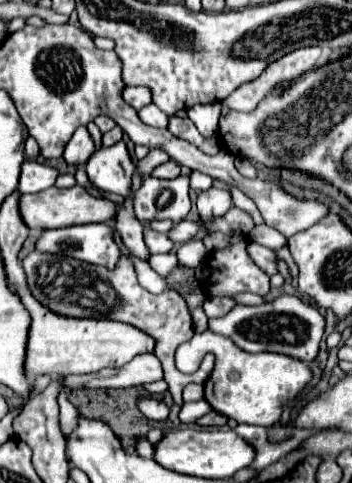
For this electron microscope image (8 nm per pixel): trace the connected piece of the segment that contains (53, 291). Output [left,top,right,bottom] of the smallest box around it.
[23,250,215,407]

